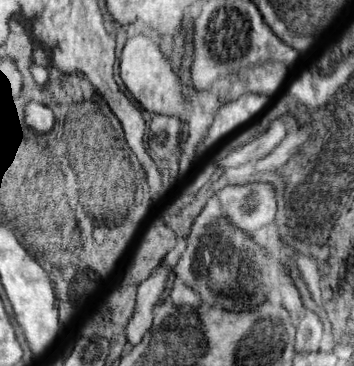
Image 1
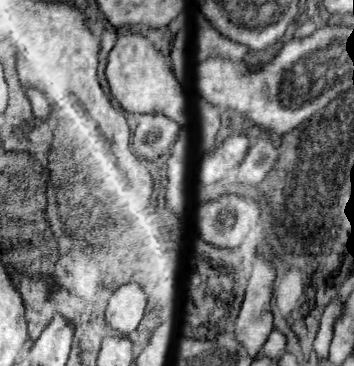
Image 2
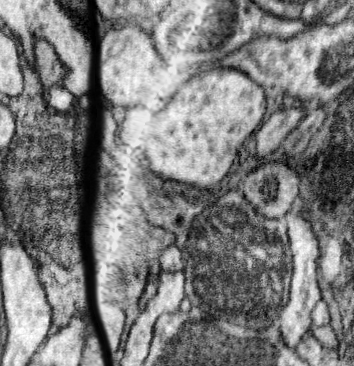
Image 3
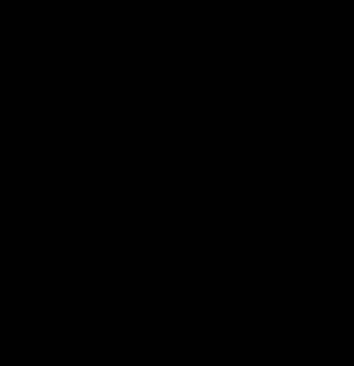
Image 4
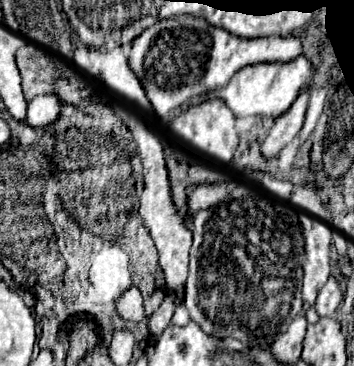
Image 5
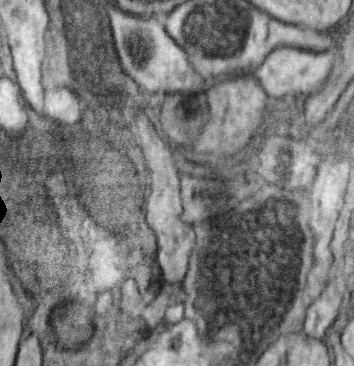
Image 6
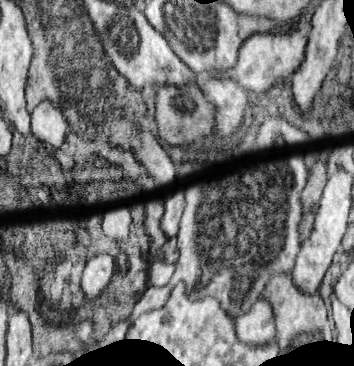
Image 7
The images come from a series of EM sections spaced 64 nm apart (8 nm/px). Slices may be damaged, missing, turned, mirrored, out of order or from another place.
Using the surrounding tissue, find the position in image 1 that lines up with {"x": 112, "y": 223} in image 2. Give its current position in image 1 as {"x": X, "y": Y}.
{"x": 122, "y": 206}

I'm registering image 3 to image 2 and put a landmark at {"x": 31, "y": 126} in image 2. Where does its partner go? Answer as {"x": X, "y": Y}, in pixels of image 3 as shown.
{"x": 47, "y": 110}

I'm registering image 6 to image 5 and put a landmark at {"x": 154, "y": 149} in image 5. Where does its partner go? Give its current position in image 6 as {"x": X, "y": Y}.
{"x": 156, "y": 157}

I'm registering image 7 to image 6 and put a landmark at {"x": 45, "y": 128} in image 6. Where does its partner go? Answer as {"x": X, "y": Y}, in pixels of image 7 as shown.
{"x": 30, "y": 145}

